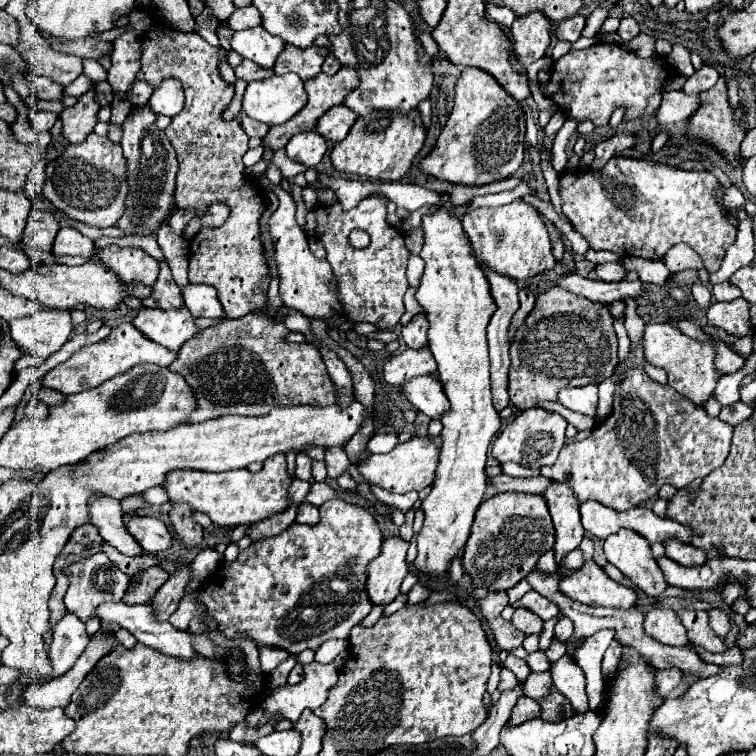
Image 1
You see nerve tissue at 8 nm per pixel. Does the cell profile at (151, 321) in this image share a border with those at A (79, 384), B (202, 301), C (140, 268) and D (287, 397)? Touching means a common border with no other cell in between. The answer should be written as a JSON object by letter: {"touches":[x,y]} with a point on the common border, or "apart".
{"A":{"touches":[149,338]},"B":{"touches":[188,312]},"C":"apart","D":{"touches":[188,340]}}

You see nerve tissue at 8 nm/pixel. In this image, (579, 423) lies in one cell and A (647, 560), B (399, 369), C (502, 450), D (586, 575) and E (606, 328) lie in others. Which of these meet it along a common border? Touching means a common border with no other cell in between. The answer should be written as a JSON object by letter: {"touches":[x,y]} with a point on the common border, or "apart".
{"A":"apart","B":"apart","C":{"touches":[553,412]},"D":"apart","E":{"touches":[545,400]}}

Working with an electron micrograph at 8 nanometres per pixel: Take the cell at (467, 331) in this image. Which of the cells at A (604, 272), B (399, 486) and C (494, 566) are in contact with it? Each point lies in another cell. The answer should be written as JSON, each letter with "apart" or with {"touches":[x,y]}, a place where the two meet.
{"A":"apart","B":{"touches":[436,467]},"C":{"touches":[470,528]}}

